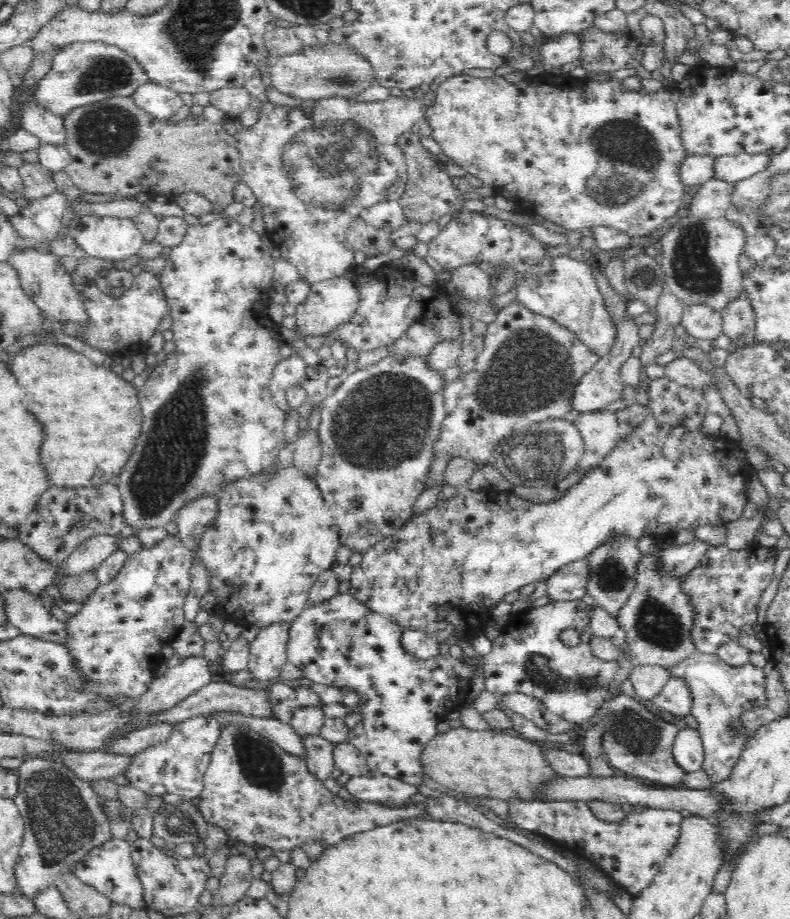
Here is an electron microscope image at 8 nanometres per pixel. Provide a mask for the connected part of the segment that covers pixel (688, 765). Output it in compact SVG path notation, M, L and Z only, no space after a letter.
M681 728L675 738L673 755L676 762L686 771L702 769L705 749L698 729Z

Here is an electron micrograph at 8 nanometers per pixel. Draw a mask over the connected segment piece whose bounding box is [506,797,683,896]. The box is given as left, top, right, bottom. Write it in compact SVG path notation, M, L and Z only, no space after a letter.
M510 797L507 798L507 803L506 824L512 826L510 830L515 830L515 832L524 830L524 832L536 834L542 842L545 840L559 850L570 852L576 858L590 862L595 868L612 877L615 882L626 885L631 896L638 894L652 882L662 863L674 850L679 835L679 822L683 814L672 809L646 807L642 812L634 810L634 812L626 814L619 821L608 821L598 818L590 810L587 801L548 802L538 801L534 798Z

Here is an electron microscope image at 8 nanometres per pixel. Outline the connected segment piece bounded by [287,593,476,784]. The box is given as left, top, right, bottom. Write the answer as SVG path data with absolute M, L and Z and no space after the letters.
M350 593L338 594L319 606L304 609L294 618L290 628L287 660L314 682L341 690L354 690L360 695L356 708L360 721L349 729L347 740L360 750L370 771L382 771L406 782L422 784L426 776L419 765L419 752L438 732L438 722L445 719L448 712L454 712L452 708L458 708L458 702L464 704L476 667L468 653L460 656L438 653L427 657L412 653L402 645L405 630L406 627L390 613L374 612Z

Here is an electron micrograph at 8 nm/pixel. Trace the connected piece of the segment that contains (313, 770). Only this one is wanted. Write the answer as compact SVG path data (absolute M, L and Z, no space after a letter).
M308 736L304 738L306 751L308 751L308 760L306 760L307 769L310 774L318 780L324 782L330 776L334 775L335 765L333 764L333 744L326 741L322 736Z

